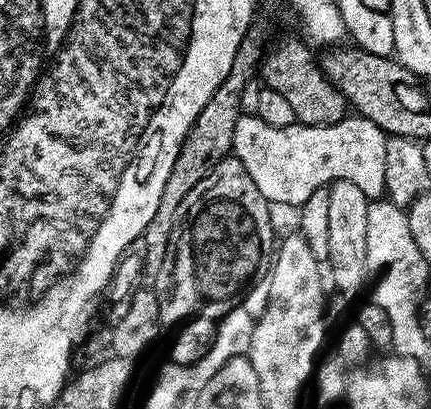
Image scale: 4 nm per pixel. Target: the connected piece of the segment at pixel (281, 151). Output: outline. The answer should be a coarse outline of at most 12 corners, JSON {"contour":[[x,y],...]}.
{"contour":[[359,115],[272,130],[241,116],[232,153],[273,206],[333,181],[385,196],[384,130]]}

